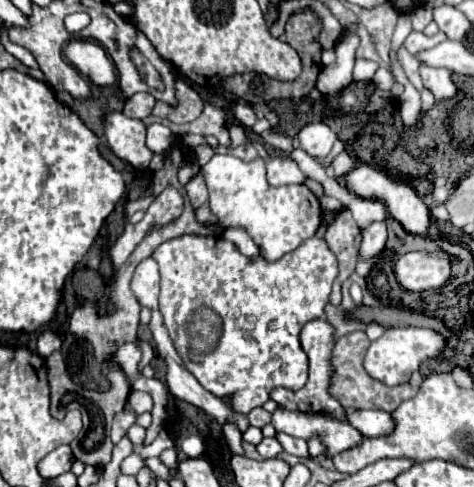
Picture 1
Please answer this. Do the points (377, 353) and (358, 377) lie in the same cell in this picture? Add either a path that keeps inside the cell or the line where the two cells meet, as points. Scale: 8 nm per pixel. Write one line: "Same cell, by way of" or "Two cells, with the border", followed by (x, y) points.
Two cells, with the border (371, 342), (363, 365), (366, 372), (372, 378), (394, 387), (409, 382), (412, 374), (420, 371)

